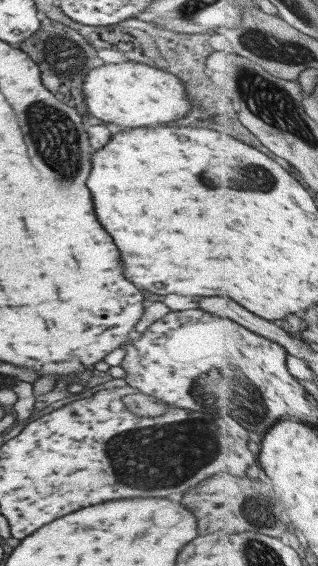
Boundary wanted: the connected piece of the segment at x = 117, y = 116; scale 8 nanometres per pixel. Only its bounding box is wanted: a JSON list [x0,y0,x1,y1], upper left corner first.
[82,59,192,128]

